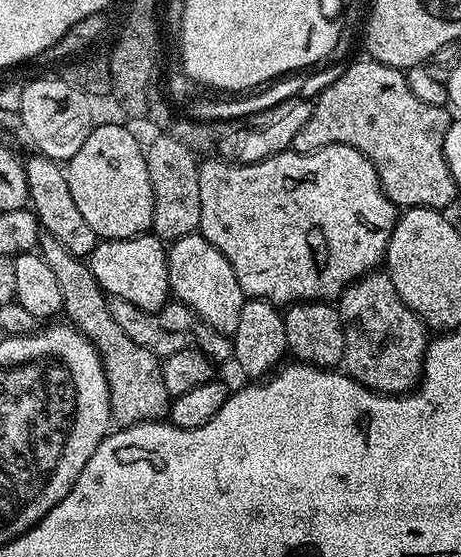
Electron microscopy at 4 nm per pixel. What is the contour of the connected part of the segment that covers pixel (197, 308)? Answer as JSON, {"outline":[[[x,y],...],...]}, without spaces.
{"outline":[[[198,233],[186,235],[167,247],[167,268],[171,295],[213,329],[228,337],[234,336],[245,296],[241,285],[237,285],[233,265],[225,261],[223,254],[205,236]]]}

